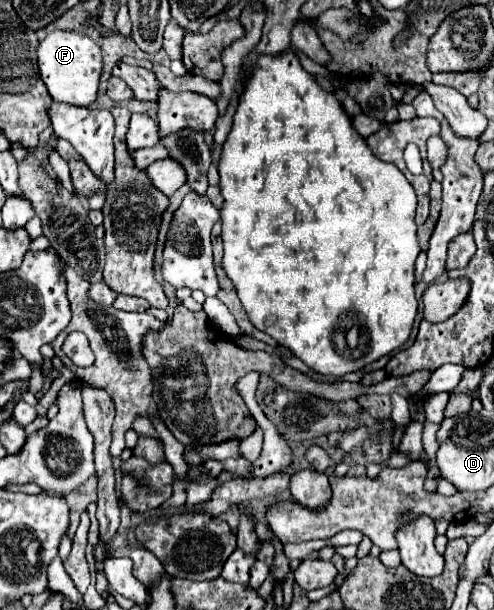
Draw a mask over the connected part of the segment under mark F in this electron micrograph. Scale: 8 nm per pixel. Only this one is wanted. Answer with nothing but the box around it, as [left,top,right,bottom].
[38,32,102,106]

